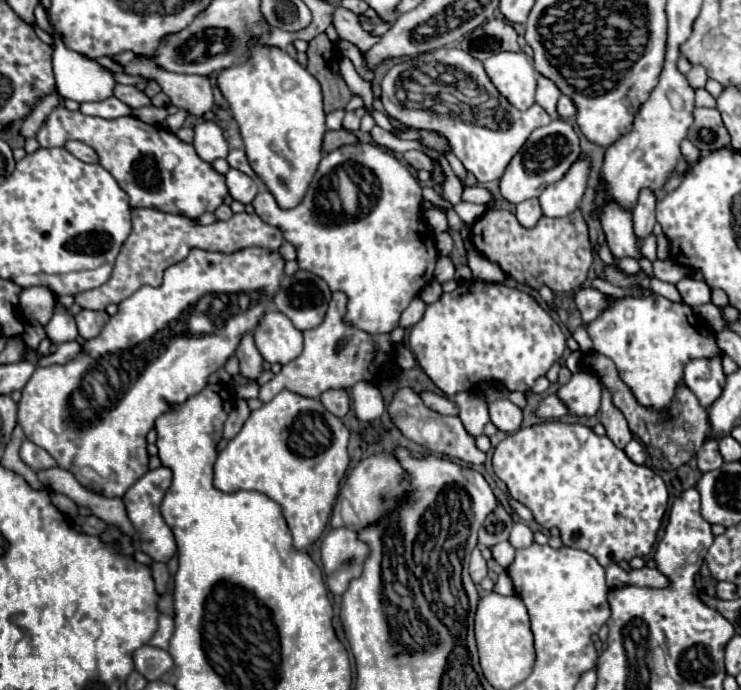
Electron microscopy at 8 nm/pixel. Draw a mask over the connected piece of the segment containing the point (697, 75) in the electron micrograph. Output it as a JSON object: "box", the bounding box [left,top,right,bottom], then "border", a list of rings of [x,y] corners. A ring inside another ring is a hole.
{"box":[687,64,709,88],"border":[[[697,64],[697,66],[691,68],[691,72],[687,74],[687,78],[689,78],[689,82],[691,82],[693,88],[703,88],[709,76],[707,76],[707,70],[701,64]]]}

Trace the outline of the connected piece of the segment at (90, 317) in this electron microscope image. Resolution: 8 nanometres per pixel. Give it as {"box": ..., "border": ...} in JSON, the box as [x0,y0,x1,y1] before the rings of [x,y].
{"box":[75,310,109,340],"border":[[[81,310],[81,314],[75,316],[77,330],[83,340],[95,338],[103,330],[107,320],[109,320],[107,312],[95,312],[95,310]]]}

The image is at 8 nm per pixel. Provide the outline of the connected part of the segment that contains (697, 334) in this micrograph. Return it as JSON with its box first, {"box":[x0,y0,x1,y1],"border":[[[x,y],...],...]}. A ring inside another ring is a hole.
{"box":[587,294,721,414],"border":[[[659,294],[645,300],[611,300],[611,306],[587,326],[587,332],[593,340],[593,350],[615,362],[619,378],[631,388],[637,402],[657,414],[669,414],[675,392],[683,384],[683,368],[689,360],[721,354],[715,332],[687,304],[669,302]]]}

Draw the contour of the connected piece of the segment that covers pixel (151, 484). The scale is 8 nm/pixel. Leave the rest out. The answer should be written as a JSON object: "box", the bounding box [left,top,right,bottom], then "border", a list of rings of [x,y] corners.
{"box":[123,466,175,562],"border":[[[159,466],[157,470],[149,470],[143,478],[139,478],[123,496],[123,502],[125,502],[125,508],[127,508],[127,516],[131,518],[135,530],[139,530],[141,550],[145,554],[149,554],[153,560],[159,560],[159,562],[167,562],[175,554],[173,532],[165,524],[161,514],[159,514],[161,500],[163,500],[163,496],[165,496],[169,486],[171,486],[171,470],[165,468],[165,466]]]}

